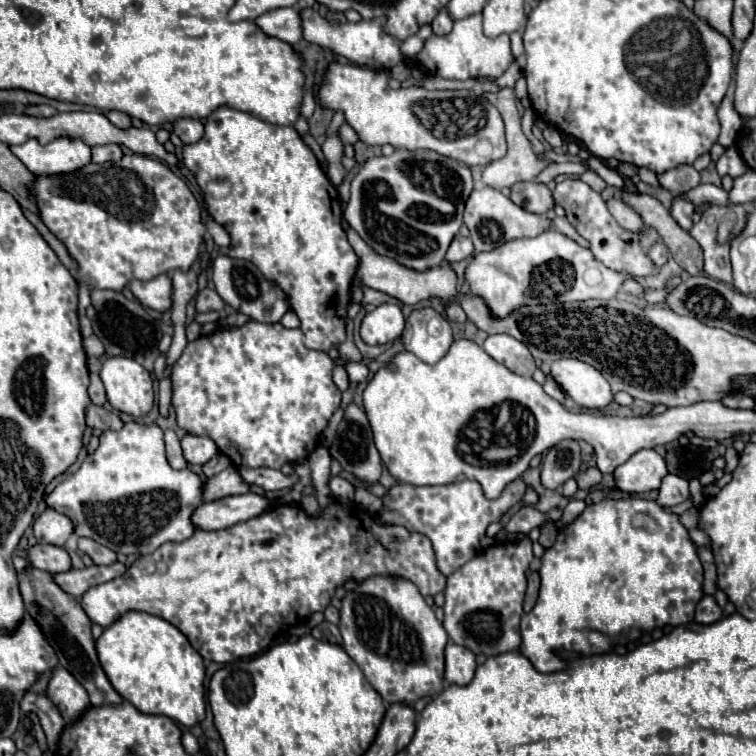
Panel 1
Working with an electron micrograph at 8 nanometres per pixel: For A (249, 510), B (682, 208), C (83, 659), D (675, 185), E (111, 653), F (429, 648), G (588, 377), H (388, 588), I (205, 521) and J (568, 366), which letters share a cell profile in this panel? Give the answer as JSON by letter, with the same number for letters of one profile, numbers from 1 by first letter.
{"A":1,"B":2,"C":3,"D":4,"E":5,"F":6,"G":7,"H":6,"I":1,"J":7}

